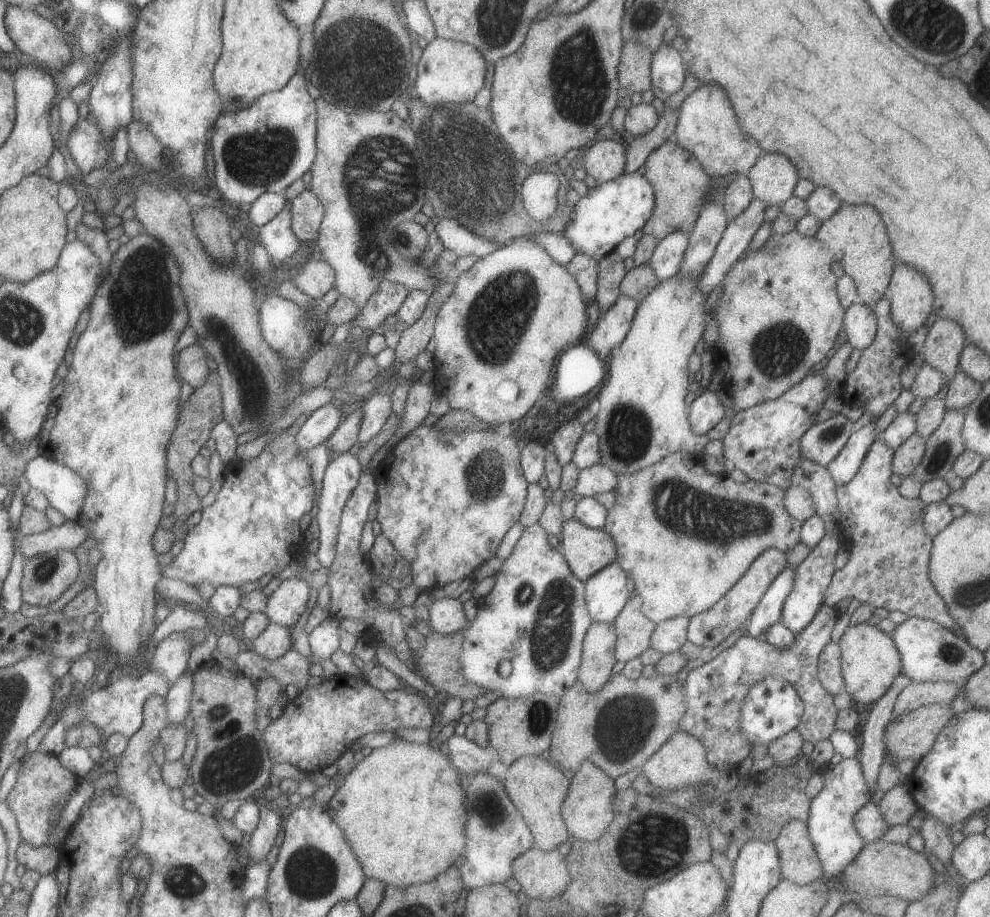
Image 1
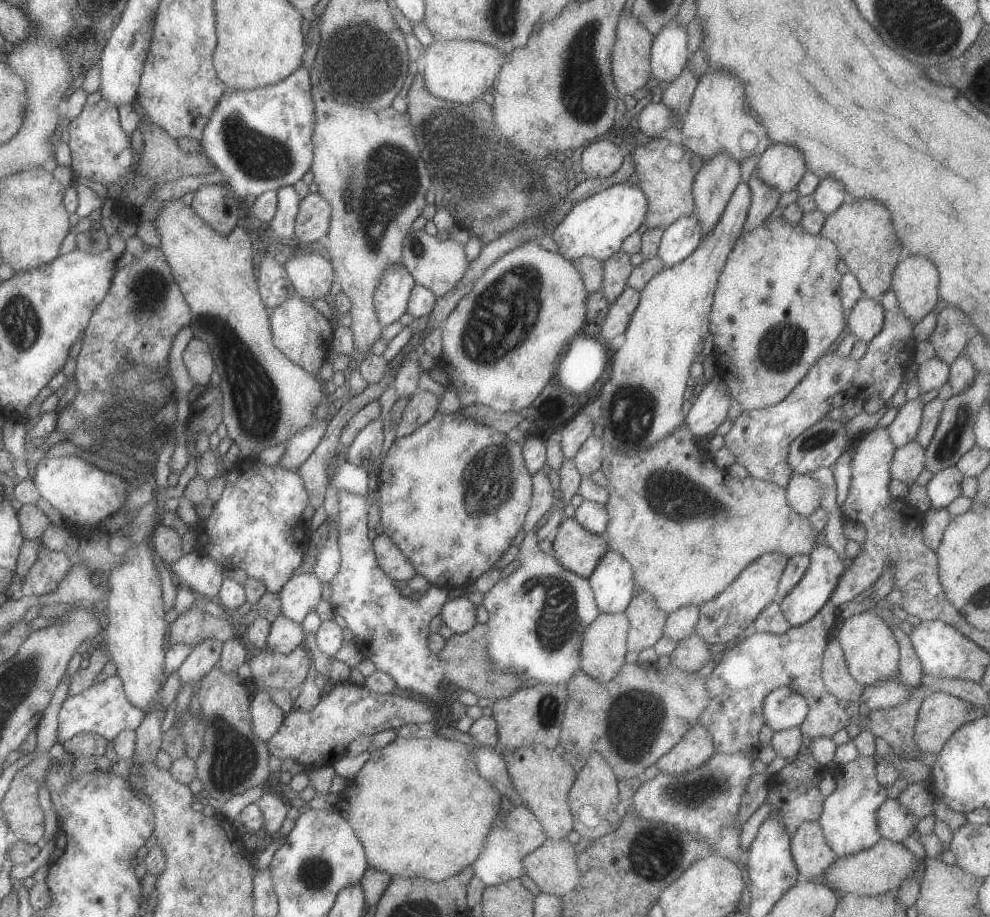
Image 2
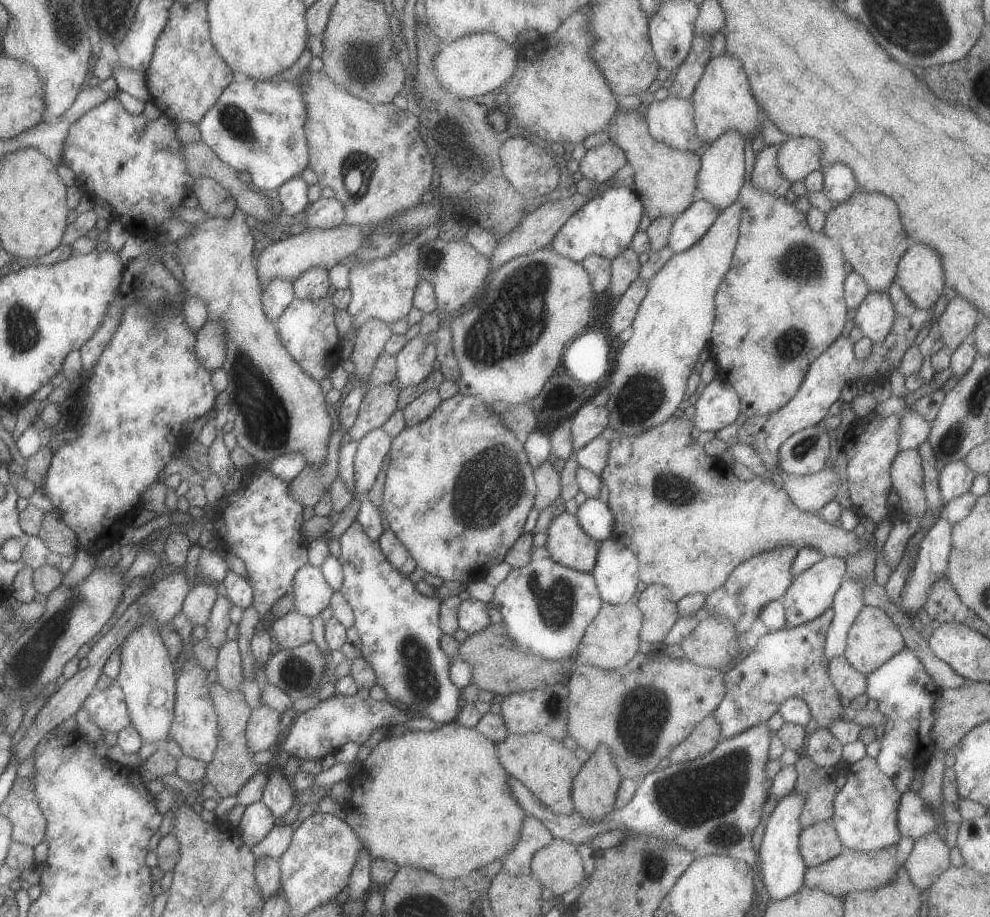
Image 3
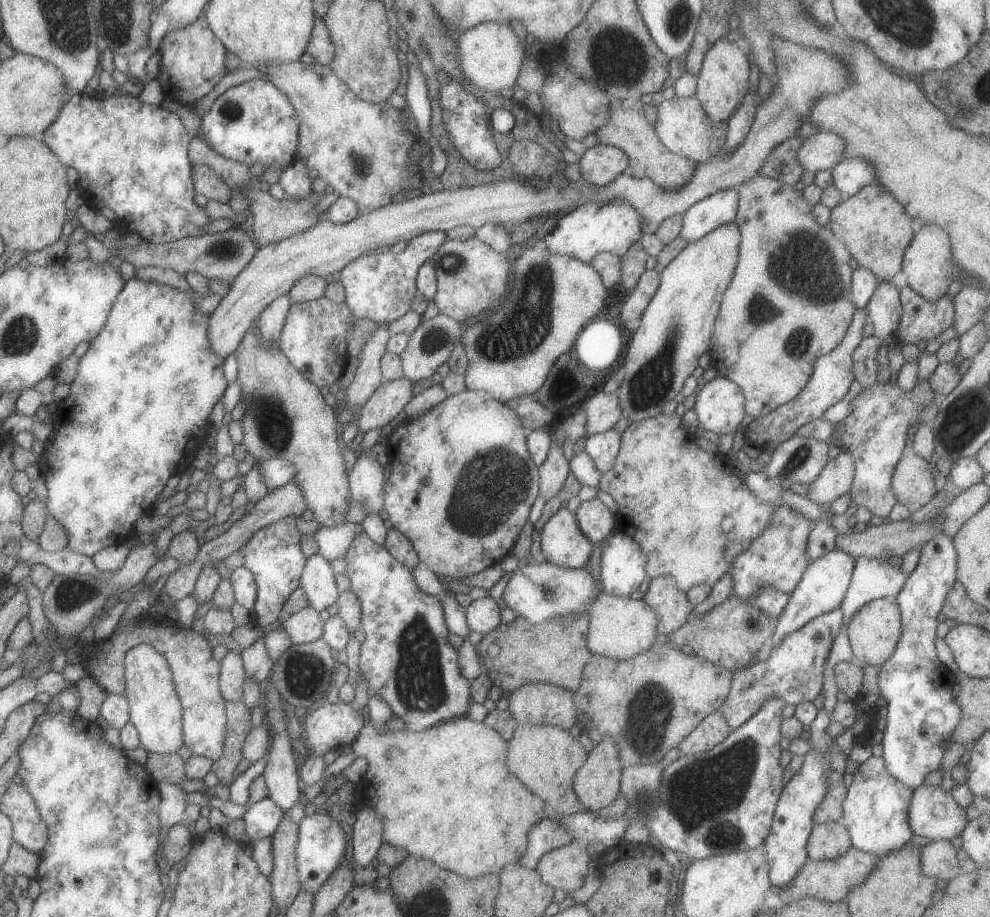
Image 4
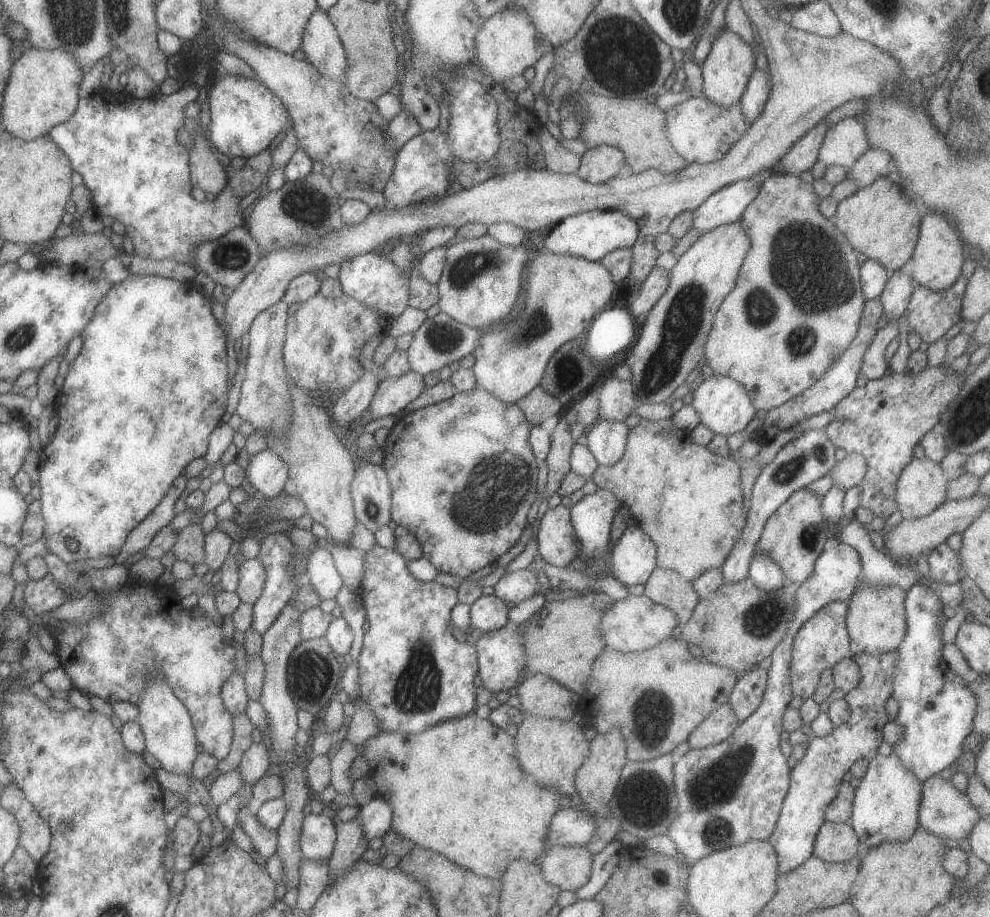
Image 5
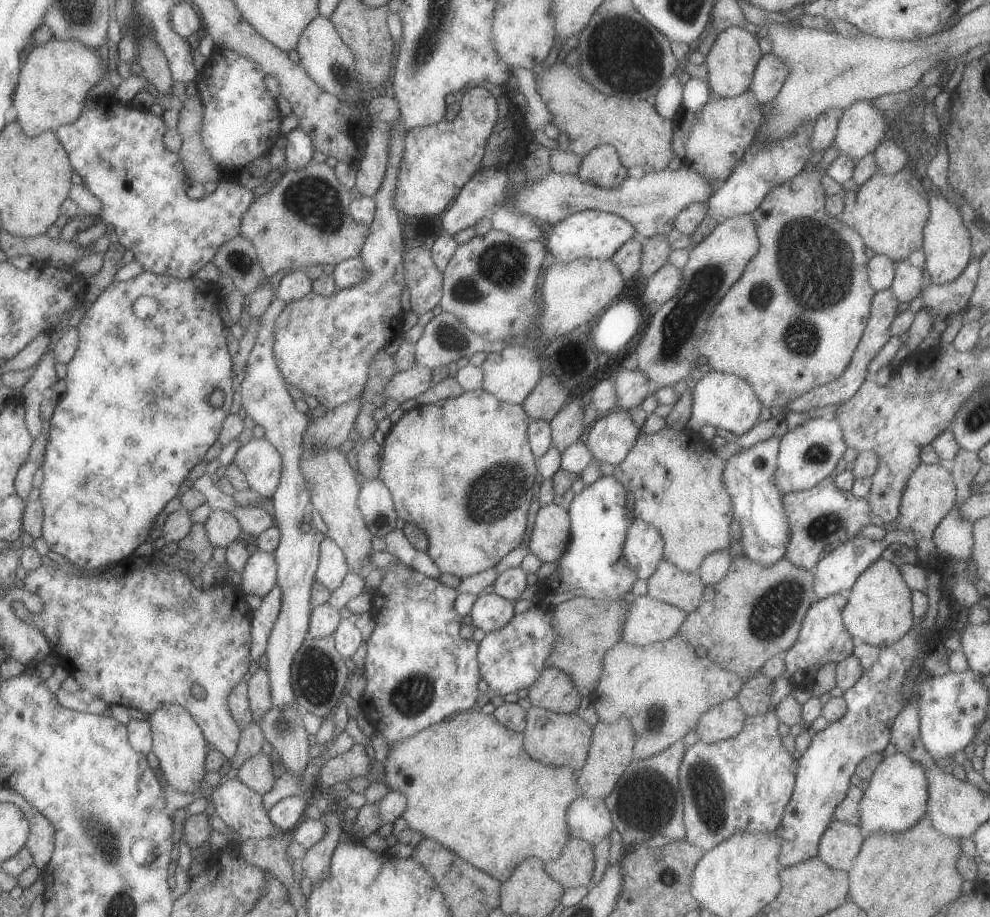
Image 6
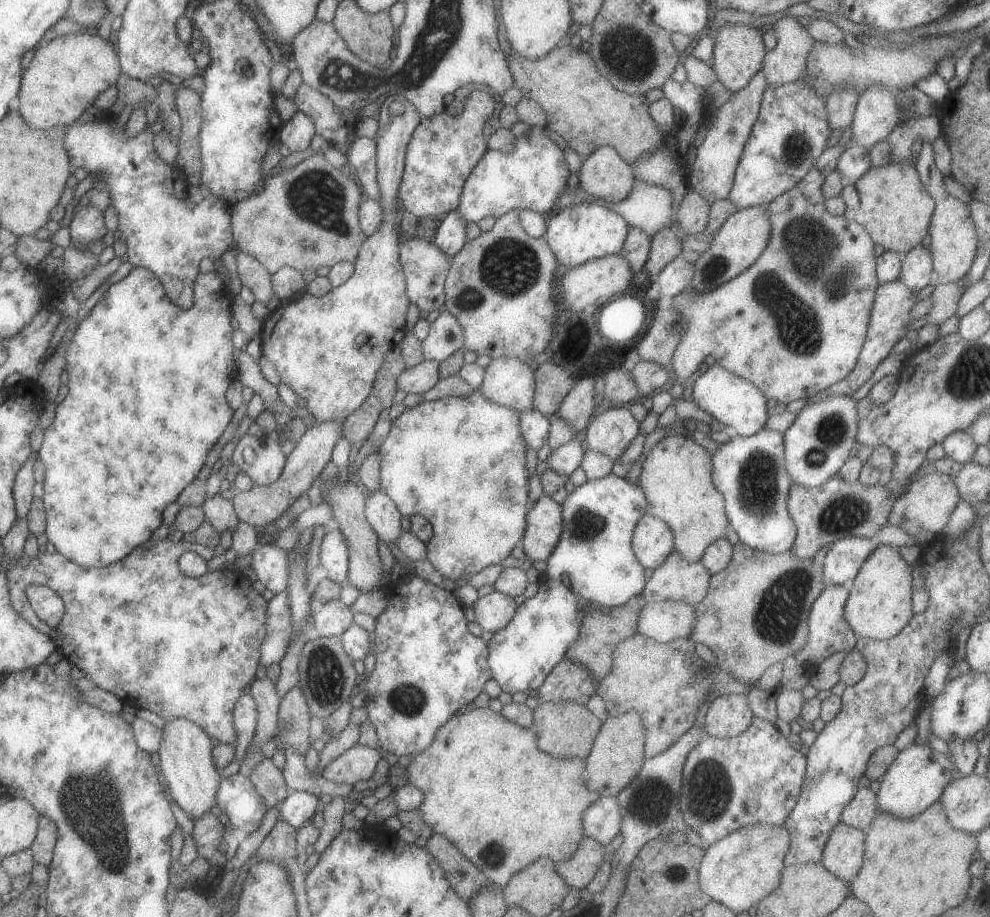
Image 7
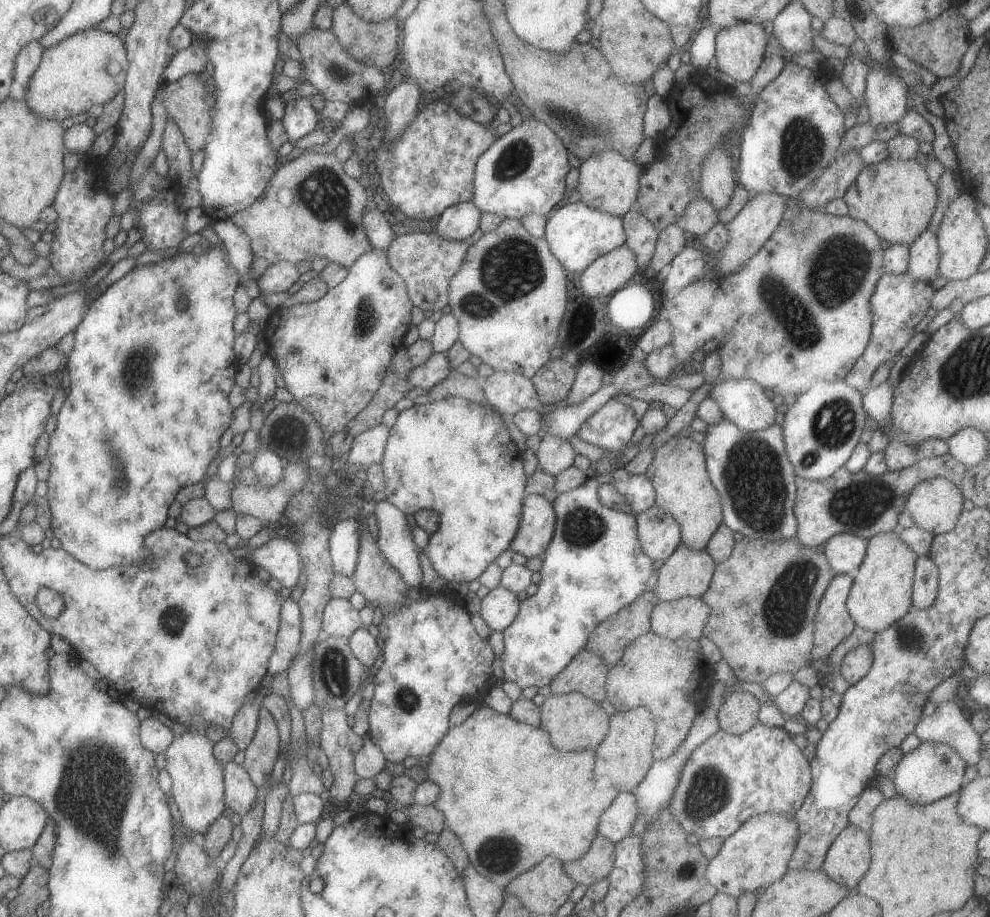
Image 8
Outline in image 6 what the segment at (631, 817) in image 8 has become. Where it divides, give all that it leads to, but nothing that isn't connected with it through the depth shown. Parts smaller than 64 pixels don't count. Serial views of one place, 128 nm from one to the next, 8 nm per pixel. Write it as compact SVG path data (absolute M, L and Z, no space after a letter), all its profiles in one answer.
M582 798L570 804L566 812L570 839L580 839L591 845L598 844L615 829L612 814L602 798Z

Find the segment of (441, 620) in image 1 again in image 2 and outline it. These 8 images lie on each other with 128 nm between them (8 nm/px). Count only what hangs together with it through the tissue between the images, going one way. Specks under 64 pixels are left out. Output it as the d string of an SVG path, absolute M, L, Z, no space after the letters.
M464 594L455 600L448 599L442 607L440 618L454 633L465 633L476 626L476 607Z

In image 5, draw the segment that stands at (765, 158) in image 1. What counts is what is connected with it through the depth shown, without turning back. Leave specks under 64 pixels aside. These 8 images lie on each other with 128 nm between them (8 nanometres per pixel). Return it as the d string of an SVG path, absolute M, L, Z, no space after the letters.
M858 115L851 116L828 128L818 152L818 161L827 167L838 165L852 168L854 162L858 162L858 158L870 149L862 119Z

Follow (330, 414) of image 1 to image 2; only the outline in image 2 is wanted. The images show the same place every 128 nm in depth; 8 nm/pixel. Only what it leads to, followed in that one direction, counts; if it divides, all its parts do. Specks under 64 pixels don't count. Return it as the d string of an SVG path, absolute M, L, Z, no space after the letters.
M330 417L326 420L316 419L306 430L294 434L294 438L290 438L286 444L278 466L281 466L284 470L298 471L300 466L310 458L310 454L316 450L316 446L320 444L329 419Z

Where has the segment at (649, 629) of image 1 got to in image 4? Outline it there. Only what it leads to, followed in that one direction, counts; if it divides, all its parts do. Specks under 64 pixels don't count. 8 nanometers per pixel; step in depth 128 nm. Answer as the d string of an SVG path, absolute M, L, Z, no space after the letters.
M670 576L652 578L643 599L658 614L658 634L670 636L688 622L694 604L686 593L676 586L674 578Z

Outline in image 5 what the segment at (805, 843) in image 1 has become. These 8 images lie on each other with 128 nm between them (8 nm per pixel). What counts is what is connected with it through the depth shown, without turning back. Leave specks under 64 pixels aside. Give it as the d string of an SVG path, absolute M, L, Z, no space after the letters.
M824 822L818 831L813 856L842 864L857 858L862 844L850 823Z

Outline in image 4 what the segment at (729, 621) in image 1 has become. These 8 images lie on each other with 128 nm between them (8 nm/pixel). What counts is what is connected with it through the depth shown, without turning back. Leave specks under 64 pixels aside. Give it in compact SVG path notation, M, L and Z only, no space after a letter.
M776 504L776 510L770 518L770 526L755 538L746 551L738 555L733 562L730 574L734 580L731 596L736 596L744 602L751 600L762 586L772 586L784 594L792 594L808 566L808 539L815 523L806 516L796 514L786 504Z

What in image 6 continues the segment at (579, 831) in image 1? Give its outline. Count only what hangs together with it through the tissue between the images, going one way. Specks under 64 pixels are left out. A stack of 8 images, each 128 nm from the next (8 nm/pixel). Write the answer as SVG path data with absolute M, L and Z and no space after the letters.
M620 718L616 724L596 724L593 727L592 742L586 759L584 770L578 773L577 780L580 792L588 799L605 799L618 782L618 778L626 772L626 768L634 760L634 730L626 718Z

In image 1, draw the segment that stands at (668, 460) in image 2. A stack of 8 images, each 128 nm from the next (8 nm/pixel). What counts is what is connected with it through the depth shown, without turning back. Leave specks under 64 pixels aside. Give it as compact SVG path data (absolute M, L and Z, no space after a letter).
M674 452L632 474L620 474L616 476L618 486L616 486L616 502L610 507L607 514L606 526L603 528L608 534L612 535L616 544L616 562L622 566L635 582L635 594L642 598L642 614L650 618L652 622L660 623L674 616L693 617L710 606L718 602L733 586L746 574L750 565L758 556L766 552L768 548L777 548L782 552L792 550L796 544L800 543L800 531L803 523L792 518L785 507L785 490L770 483L761 483L749 479L744 483L736 482L727 474L712 474L704 468L702 459L688 452Z

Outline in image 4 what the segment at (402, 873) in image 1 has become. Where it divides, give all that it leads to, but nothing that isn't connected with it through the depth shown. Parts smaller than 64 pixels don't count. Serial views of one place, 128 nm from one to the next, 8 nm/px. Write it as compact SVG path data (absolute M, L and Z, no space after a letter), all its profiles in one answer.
M464 716L421 731L405 728L378 732L366 719L351 747L358 757L366 758L369 769L364 781L356 786L353 812L372 808L374 814L380 814L386 844L470 879L486 874L499 876L506 865L519 863L524 858L528 830L544 816L544 802L508 772L508 741L493 728Z

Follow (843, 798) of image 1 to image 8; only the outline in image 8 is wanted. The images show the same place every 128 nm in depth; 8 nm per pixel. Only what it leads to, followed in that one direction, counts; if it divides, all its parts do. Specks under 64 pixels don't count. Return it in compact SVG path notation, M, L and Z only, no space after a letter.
M922 741L916 749L904 753L902 760L891 775L895 794L914 804L930 804L954 792L959 792L964 782L964 770L967 766L964 758L948 744Z

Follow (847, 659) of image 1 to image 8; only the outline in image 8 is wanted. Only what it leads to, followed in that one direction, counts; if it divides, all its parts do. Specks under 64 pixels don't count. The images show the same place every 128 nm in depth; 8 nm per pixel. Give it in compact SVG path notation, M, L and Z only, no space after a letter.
M898 530L882 532L868 539L866 556L853 580L846 608L856 626L881 633L913 607L913 578L918 554L900 540Z

